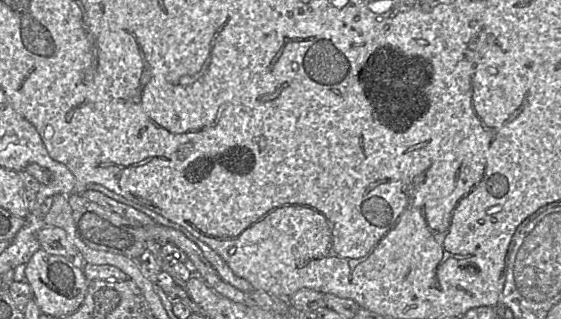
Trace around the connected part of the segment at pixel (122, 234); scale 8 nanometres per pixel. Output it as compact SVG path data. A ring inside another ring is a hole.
M77 193L69 194L68 201L72 209L77 234L88 247L123 255L136 260L147 250L147 241L149 240L156 241L162 245L171 243L186 253L188 257L187 263L205 283L214 283L216 280L221 279L217 271L205 258L201 249L182 232L158 223L154 225L142 225L91 202Z

